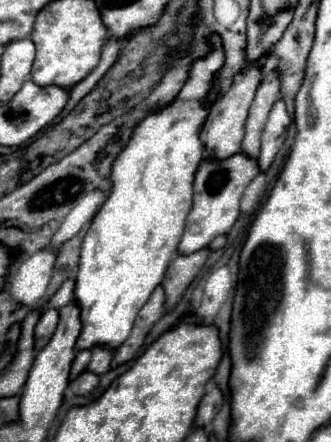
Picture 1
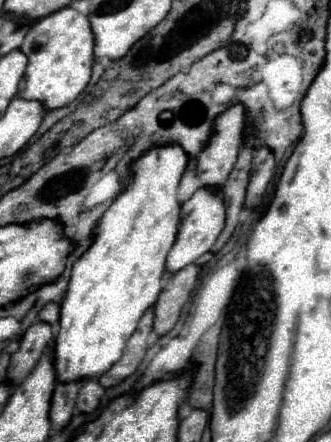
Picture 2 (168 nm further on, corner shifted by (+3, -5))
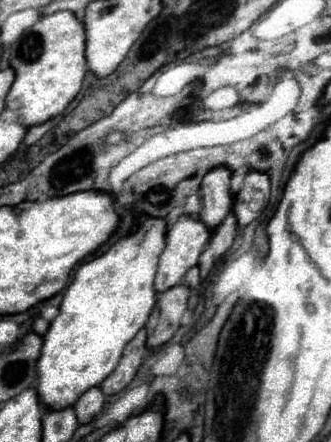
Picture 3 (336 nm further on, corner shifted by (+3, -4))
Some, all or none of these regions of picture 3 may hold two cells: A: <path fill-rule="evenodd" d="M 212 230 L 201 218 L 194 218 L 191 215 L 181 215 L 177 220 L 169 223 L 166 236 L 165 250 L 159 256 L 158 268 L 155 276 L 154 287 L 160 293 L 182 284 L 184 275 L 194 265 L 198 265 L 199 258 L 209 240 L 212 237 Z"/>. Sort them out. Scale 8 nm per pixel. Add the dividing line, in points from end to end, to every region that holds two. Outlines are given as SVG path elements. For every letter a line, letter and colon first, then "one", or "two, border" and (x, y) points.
A: one

